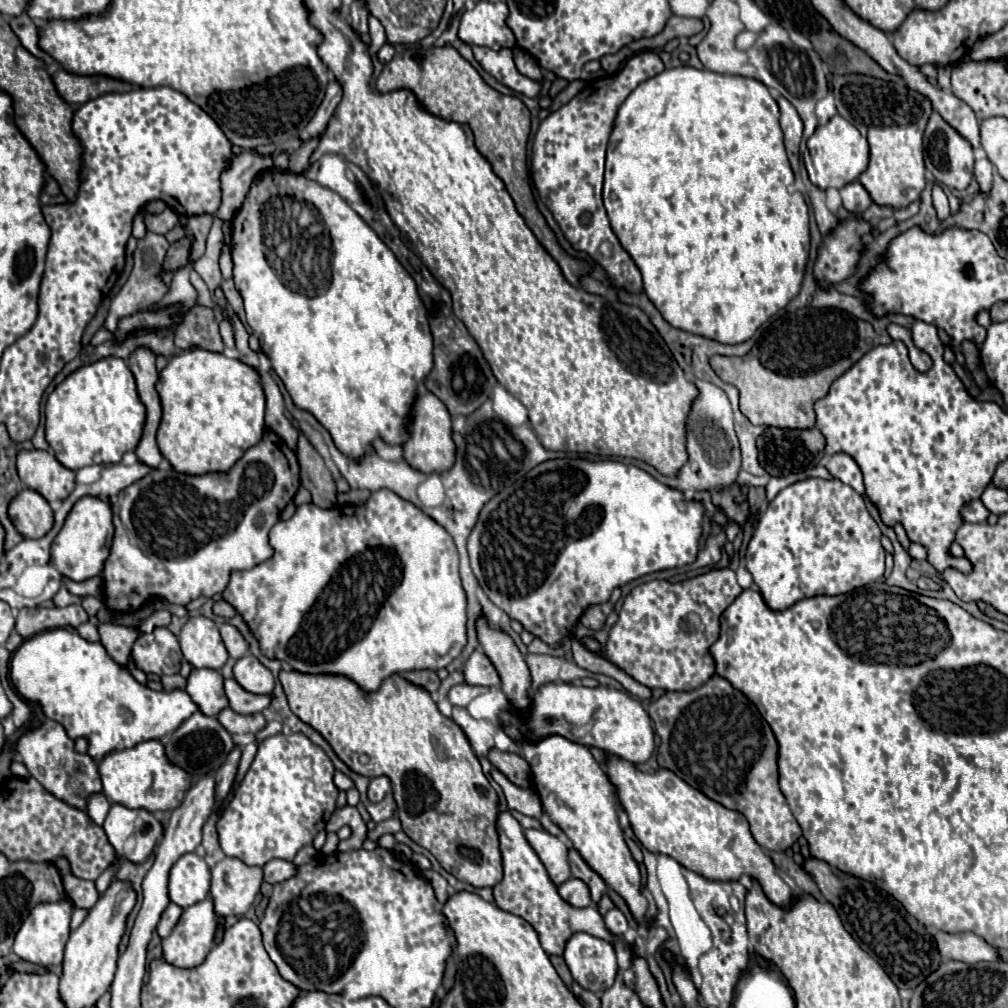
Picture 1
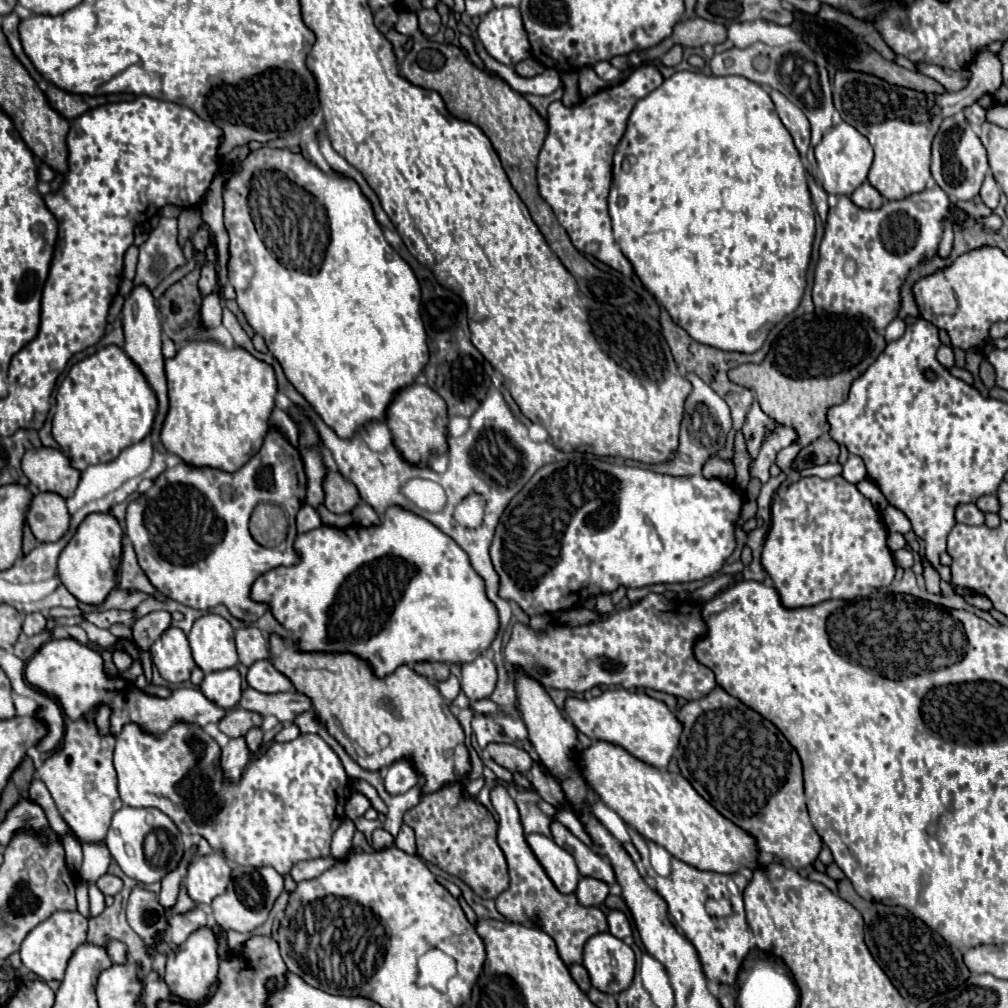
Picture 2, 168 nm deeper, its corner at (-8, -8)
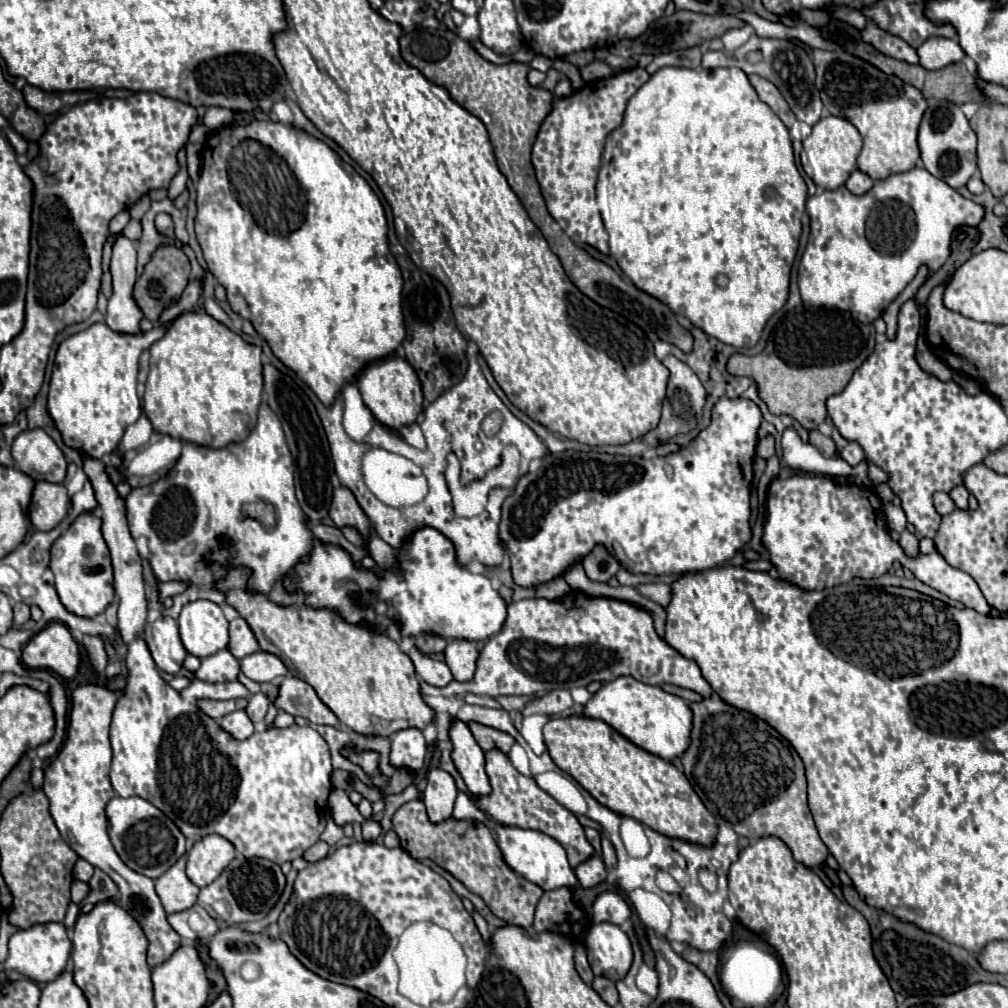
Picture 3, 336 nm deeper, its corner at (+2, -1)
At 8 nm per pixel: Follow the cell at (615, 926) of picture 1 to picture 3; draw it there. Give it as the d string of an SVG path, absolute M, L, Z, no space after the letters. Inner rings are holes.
M604 891L604 893L600 893L596 897L596 901L592 903L590 911L588 911L588 917L590 917L592 923L610 921L610 923L622 925L630 915L632 915L630 905L616 891Z

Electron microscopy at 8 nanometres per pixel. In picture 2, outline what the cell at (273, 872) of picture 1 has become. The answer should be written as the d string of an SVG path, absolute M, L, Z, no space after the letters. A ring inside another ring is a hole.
M320 858L320 860L308 860L308 862L298 862L292 866L290 876L294 882L302 882L302 880L312 880L316 876L320 876L324 870L328 870L334 864L334 860L330 858Z

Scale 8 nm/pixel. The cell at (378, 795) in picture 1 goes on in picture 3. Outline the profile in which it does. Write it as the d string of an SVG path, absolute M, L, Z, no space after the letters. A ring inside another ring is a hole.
M408 727L392 735L390 761L394 767L408 767L412 771L420 771L424 767L424 757L426 757L426 739L420 729Z

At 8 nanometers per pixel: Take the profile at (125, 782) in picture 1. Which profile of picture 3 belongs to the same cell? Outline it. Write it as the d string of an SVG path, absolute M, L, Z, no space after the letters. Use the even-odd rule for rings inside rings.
M84 453L80 455L84 463L84 473L92 483L98 507L102 509L102 533L110 549L114 565L114 591L118 595L116 629L128 651L124 659L126 687L114 707L110 723L110 781L114 791L120 797L138 795L150 801L162 813L166 813L166 817L176 821L178 829L182 829L182 833L192 841L200 841L210 833L218 833L226 837L244 857L264 857L278 865L302 857L304 851L320 839L320 833L326 825L328 795L332 791L332 763L326 741L312 727L300 725L290 725L286 729L268 727L266 731L254 733L252 737L238 741L228 731L224 731L218 721L202 713L202 709L198 709L196 703L184 701L182 695L160 677L156 663L148 651L148 645L142 637L146 631L148 601L142 579L142 559L138 555L136 541L126 521L126 501L118 495L116 485L110 481L104 461L88 457Z

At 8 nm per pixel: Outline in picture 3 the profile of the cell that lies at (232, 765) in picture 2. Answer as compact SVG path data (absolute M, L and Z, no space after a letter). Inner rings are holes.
M236 709L234 713L228 713L226 717L220 719L220 723L228 733L232 733L238 739L246 739L254 733L254 723L248 717L246 709Z

